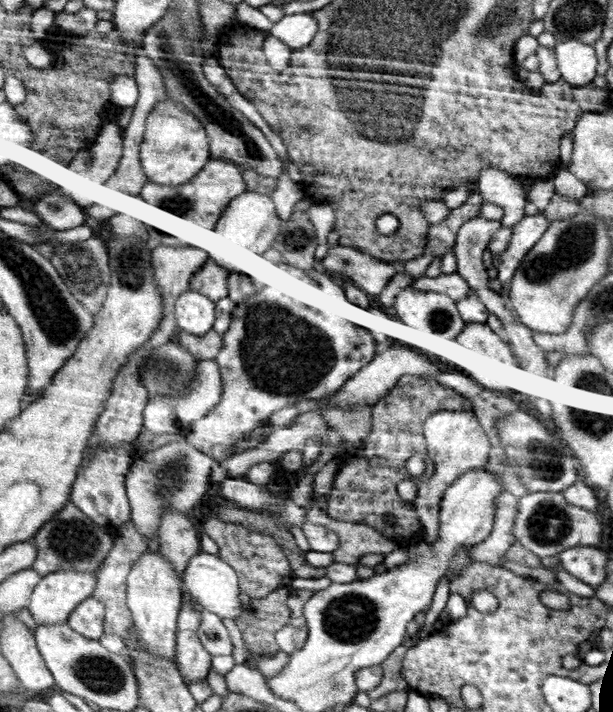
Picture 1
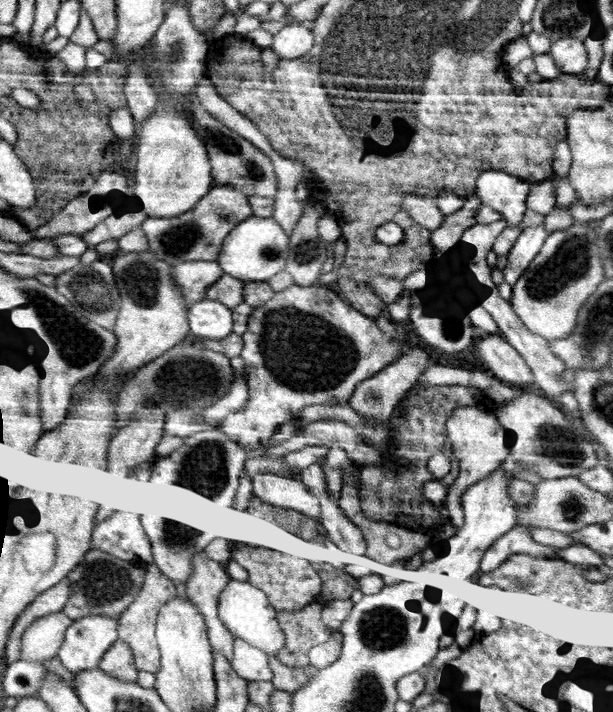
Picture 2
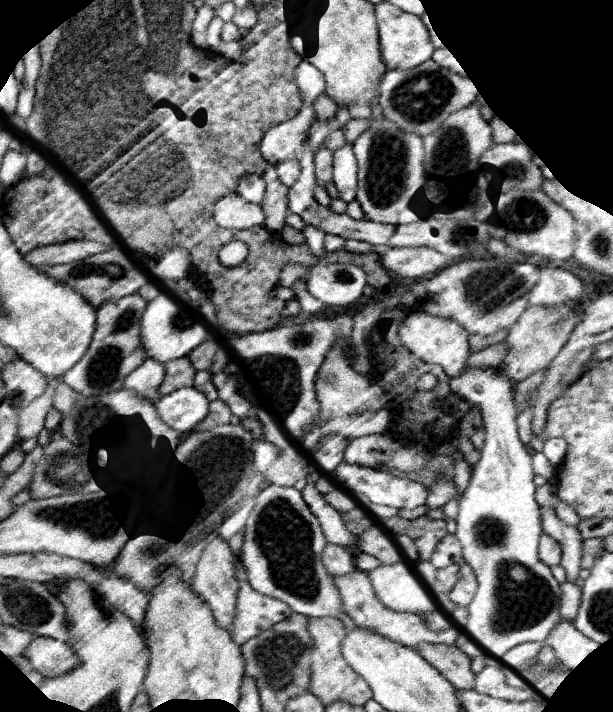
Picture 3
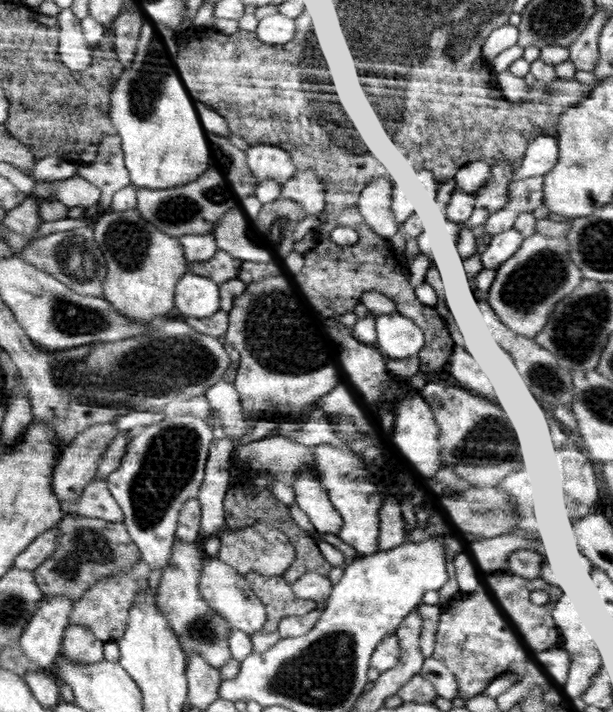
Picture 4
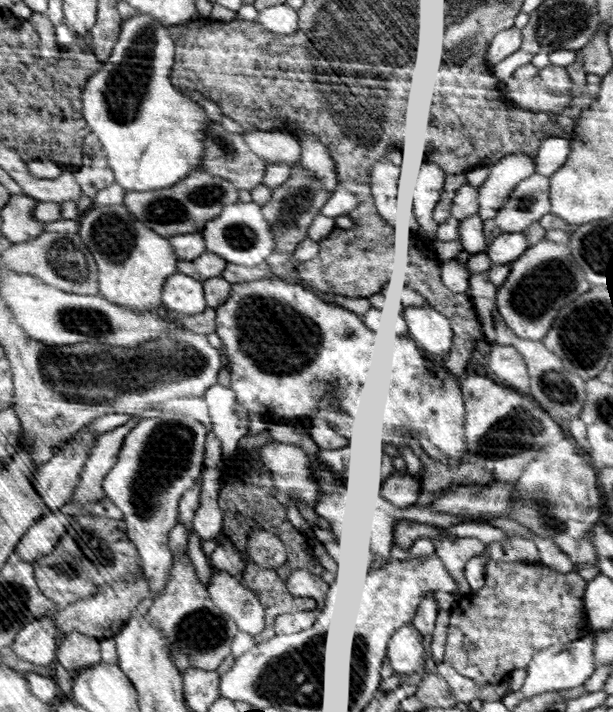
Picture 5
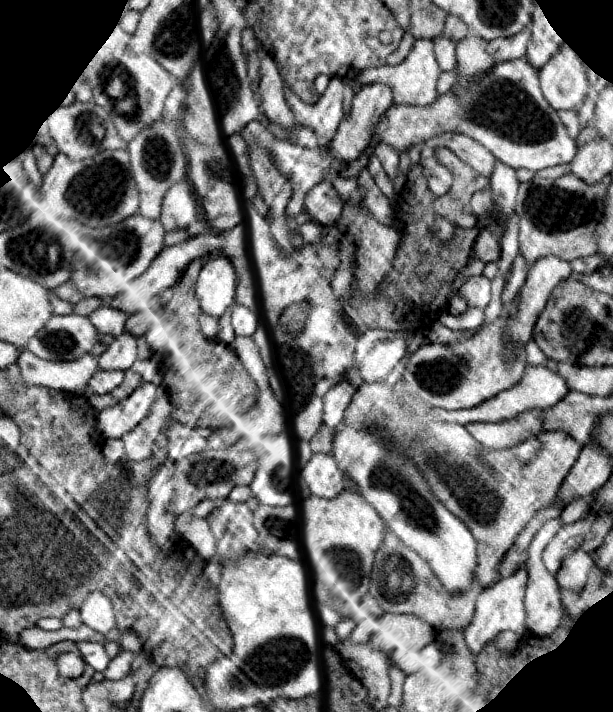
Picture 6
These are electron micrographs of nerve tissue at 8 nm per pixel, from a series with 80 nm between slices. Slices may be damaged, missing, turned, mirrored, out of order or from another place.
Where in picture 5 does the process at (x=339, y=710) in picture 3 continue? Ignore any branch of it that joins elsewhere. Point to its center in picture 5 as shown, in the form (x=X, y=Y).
(x=77, y=652)

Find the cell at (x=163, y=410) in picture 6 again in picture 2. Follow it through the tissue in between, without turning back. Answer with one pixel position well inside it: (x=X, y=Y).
(x=422, y=209)

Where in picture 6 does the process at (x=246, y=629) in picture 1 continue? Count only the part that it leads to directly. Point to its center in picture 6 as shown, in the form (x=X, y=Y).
(x=455, y=205)

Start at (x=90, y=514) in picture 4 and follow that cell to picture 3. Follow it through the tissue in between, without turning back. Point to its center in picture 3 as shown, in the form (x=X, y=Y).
(x=255, y=612)

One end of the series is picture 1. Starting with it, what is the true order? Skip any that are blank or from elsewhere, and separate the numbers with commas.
1, 2, 3, 4, 5, 6

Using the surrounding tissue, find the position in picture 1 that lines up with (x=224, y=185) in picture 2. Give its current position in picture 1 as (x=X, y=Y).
(x=225, y=161)

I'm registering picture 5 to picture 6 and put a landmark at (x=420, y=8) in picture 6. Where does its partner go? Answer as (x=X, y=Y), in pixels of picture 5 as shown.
(x=452, y=698)

